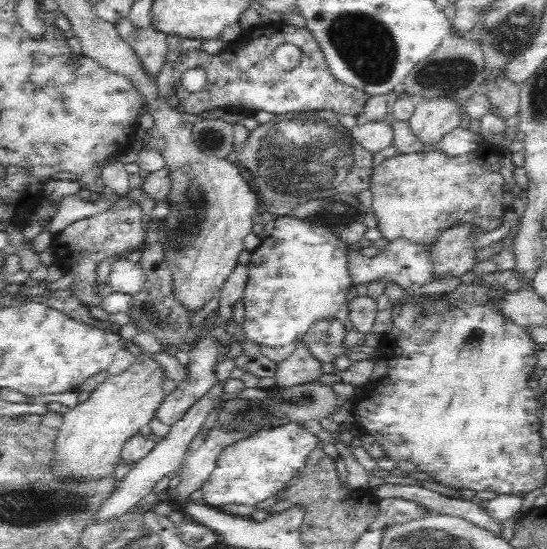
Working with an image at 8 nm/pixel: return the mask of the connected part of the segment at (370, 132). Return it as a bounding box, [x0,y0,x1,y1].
[350,121,393,152]

